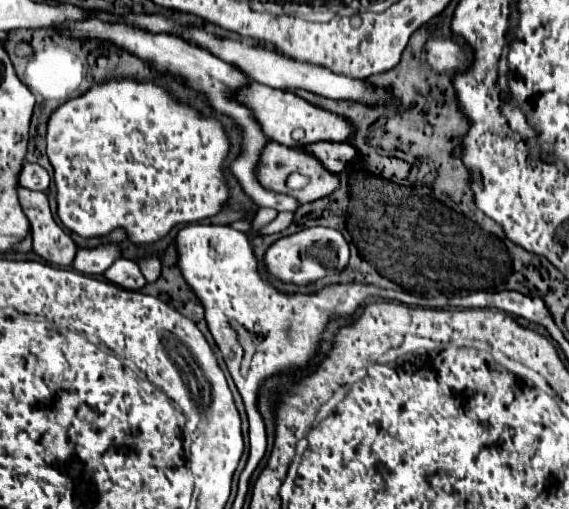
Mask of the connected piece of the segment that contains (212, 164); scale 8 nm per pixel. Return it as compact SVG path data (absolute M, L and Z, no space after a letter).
M119 79L119 81L107 81L103 85L95 85L85 95L69 99L61 107L57 107L47 125L47 155L55 167L57 215L65 227L79 233L85 239L101 237L117 227L123 227L137 247L149 247L179 223L195 223L201 221L203 217L217 215L221 205L227 201L227 187L223 181L223 169L225 169L223 159L227 155L227 149L229 149L229 137L225 135L217 117L207 117L207 119L199 117L197 111L179 105L163 87L157 87L153 83L135 83L133 79Z

